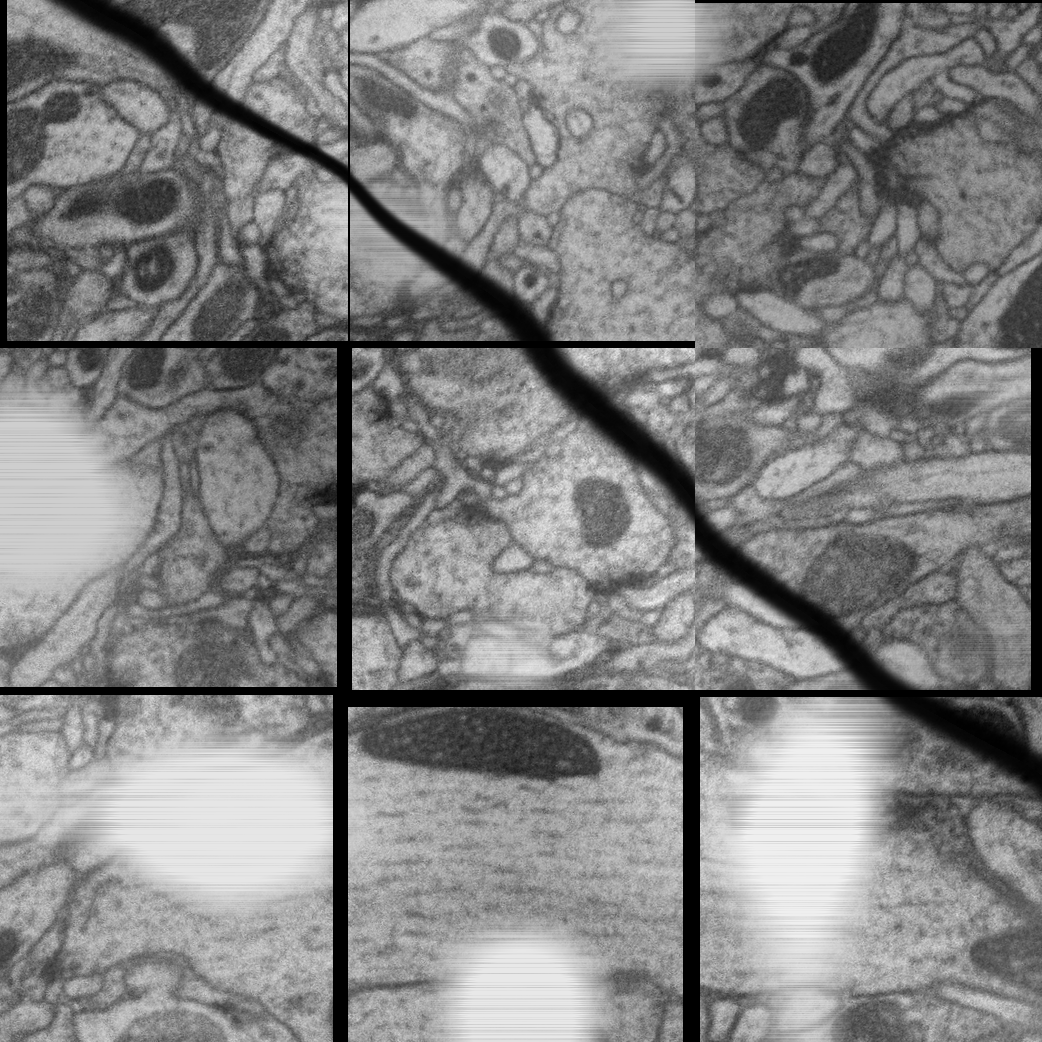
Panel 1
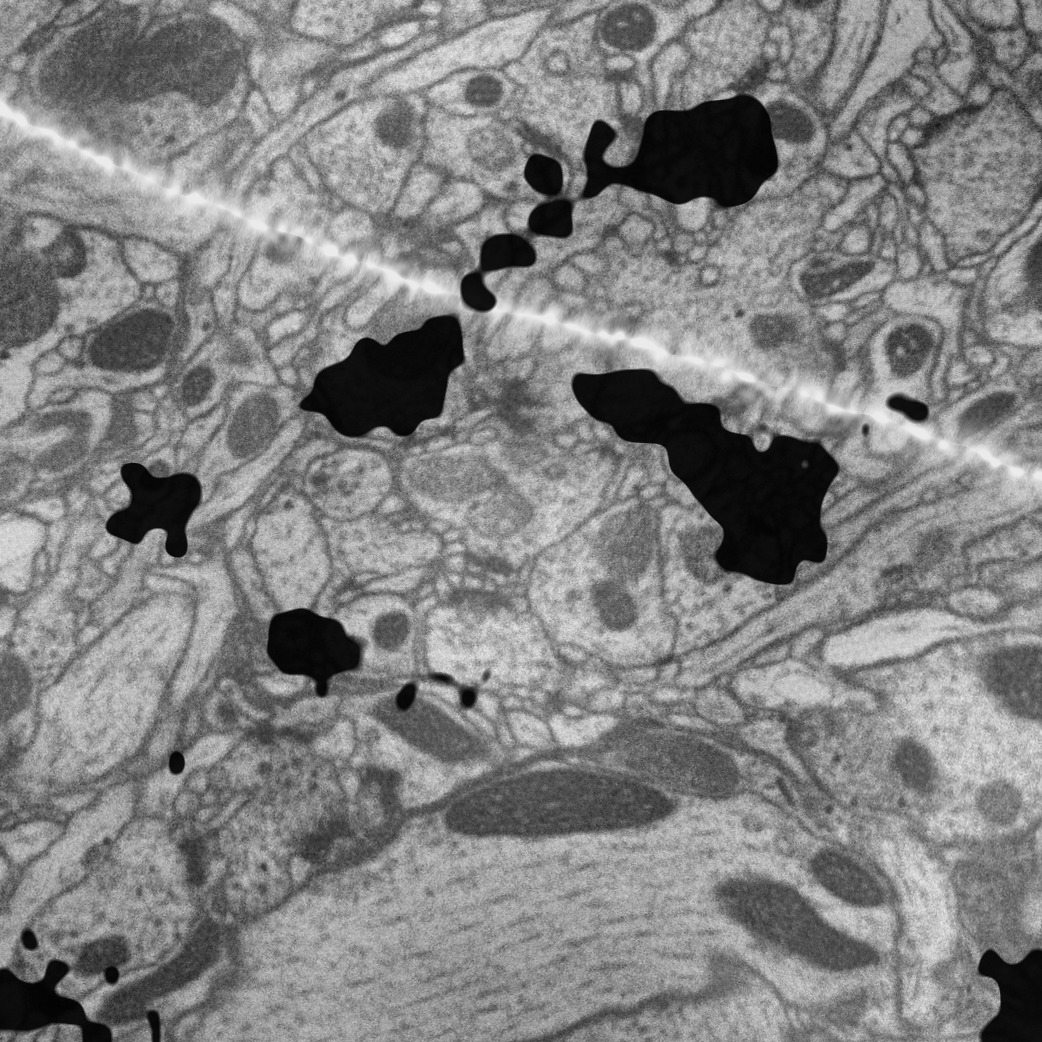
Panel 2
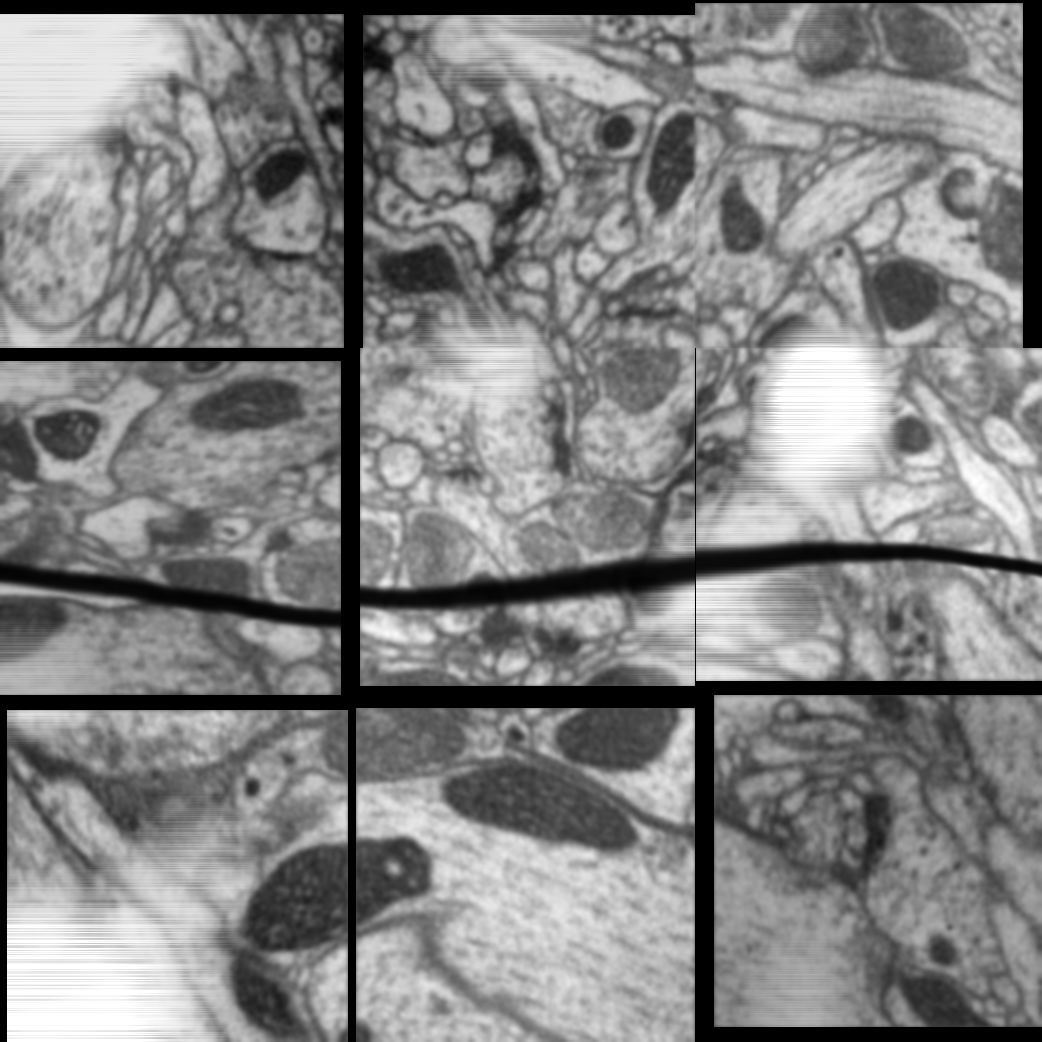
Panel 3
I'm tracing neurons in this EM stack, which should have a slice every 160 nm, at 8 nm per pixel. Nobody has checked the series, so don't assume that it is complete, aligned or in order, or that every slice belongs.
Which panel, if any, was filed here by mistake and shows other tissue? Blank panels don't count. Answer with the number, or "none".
none

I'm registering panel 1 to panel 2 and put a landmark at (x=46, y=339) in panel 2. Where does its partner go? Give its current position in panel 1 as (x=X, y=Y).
(x=24, y=187)

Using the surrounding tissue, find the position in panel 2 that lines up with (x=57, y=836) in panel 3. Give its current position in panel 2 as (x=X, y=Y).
(x=999, y=871)

